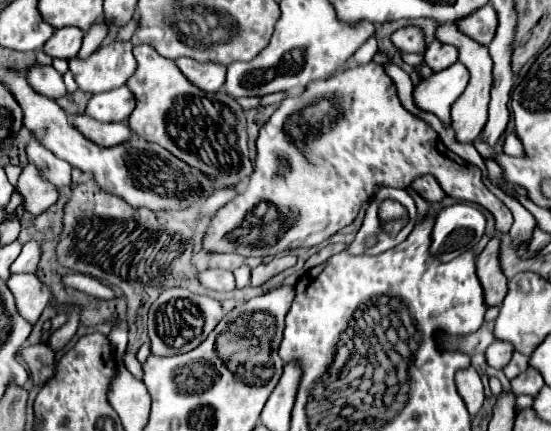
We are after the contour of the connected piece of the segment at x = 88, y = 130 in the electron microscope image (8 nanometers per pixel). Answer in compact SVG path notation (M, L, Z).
M75 114L73 126L89 140L93 140L99 146L117 146L125 140L129 140L129 128L125 124L113 122L113 124L101 124L97 120L91 120L87 114Z

